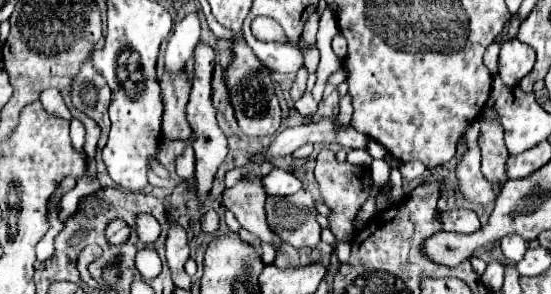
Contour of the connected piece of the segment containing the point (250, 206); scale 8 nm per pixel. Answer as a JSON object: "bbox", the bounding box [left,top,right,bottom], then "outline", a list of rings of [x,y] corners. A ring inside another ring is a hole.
{"bbox":[222,180,280,248],"outline":[[[240,180],[236,186],[226,188],[222,194],[222,204],[236,216],[240,226],[256,234],[260,240],[272,242],[278,248],[280,240],[274,232],[270,232],[266,224],[264,200],[266,192],[260,180]]]}

